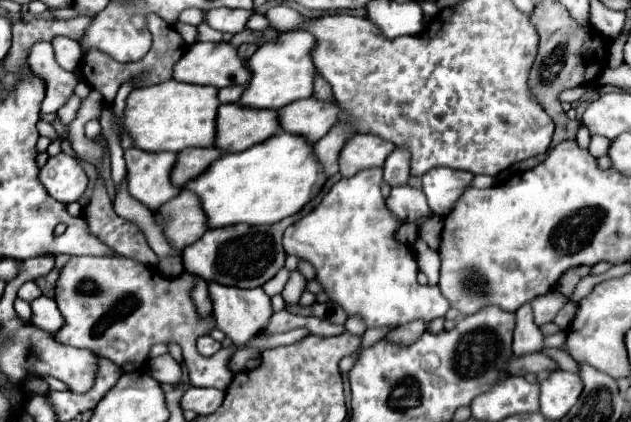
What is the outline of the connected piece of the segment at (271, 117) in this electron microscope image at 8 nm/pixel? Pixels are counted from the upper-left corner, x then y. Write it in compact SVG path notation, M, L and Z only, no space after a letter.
M224 103L218 109L216 147L224 153L244 151L258 145L280 131L278 111L242 107L238 103Z

